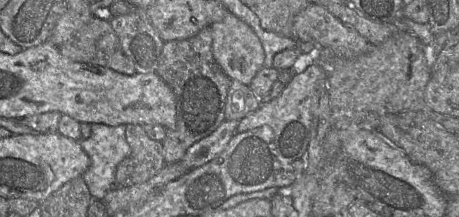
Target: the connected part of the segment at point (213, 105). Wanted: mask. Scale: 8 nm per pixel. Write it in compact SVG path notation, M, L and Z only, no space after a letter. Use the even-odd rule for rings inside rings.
M210 27L195 36L164 42L155 73L172 89L176 98L176 126L162 141L165 164L182 160L187 149L214 132L225 120L225 105L231 79L212 55Z

